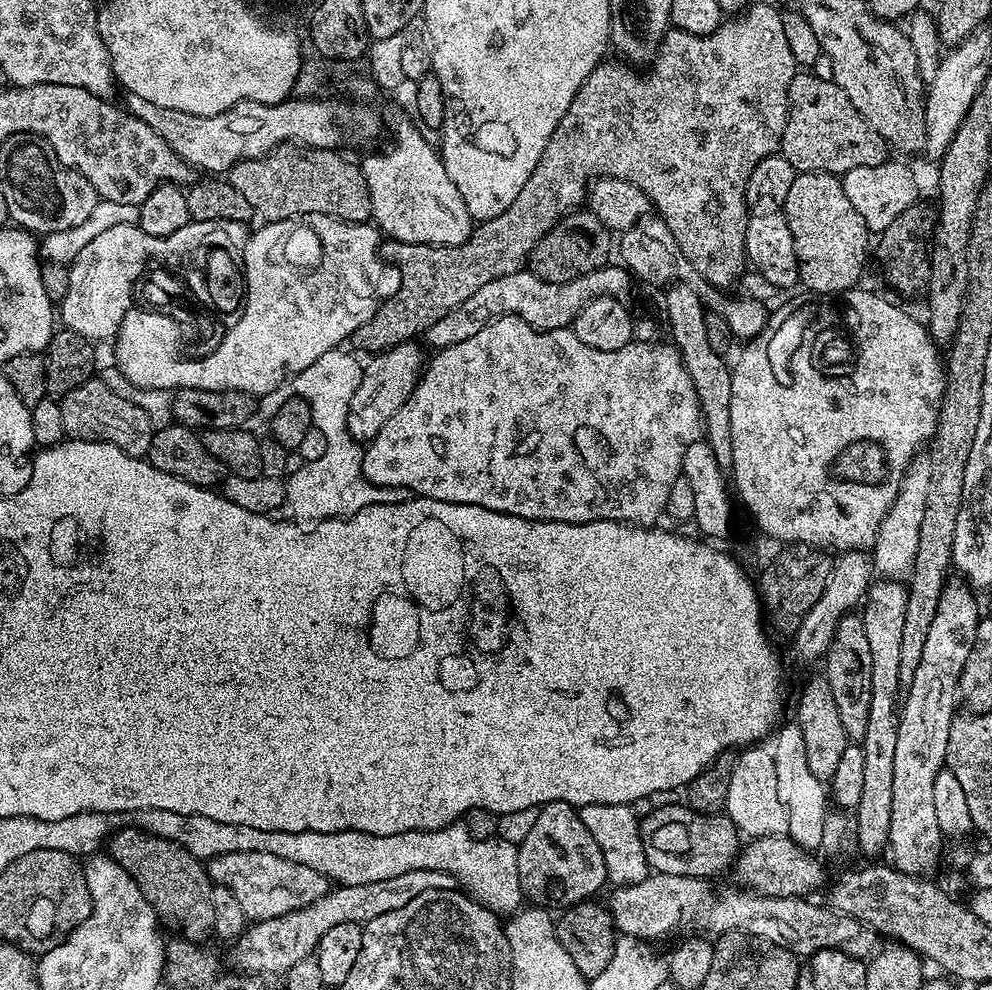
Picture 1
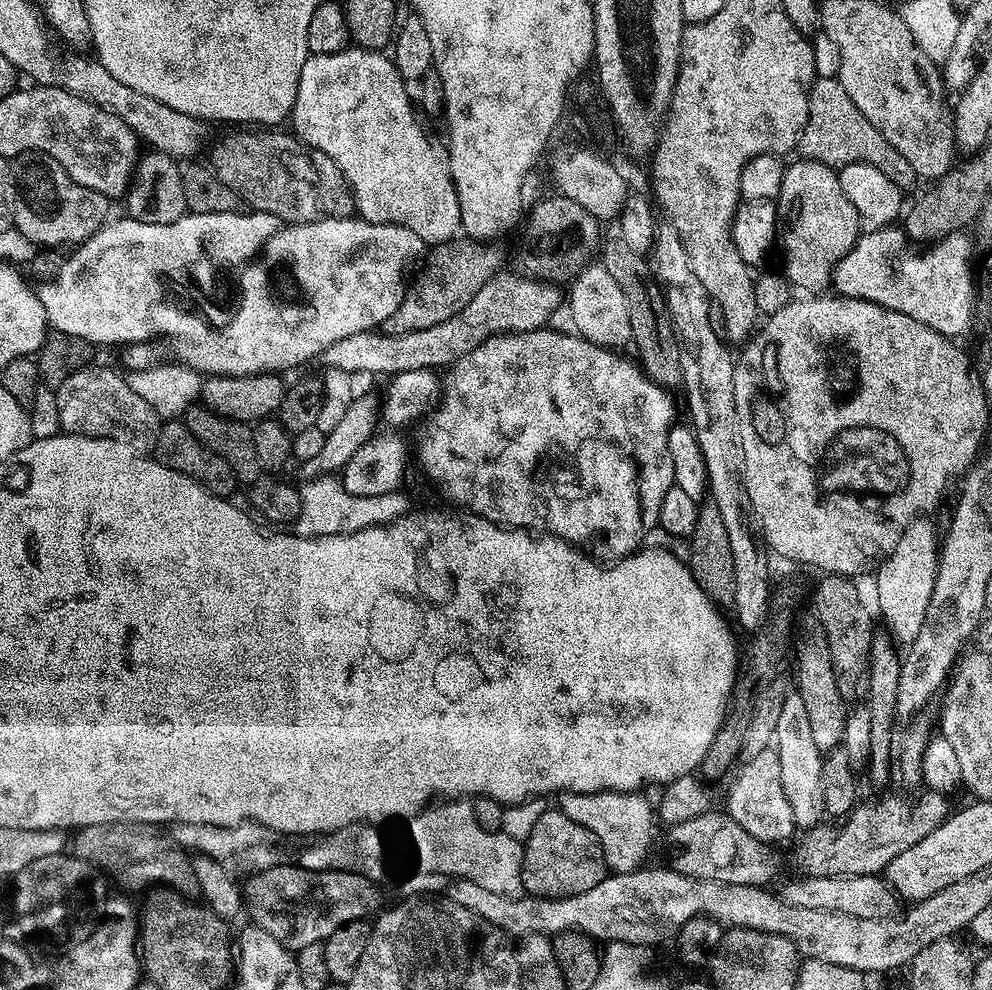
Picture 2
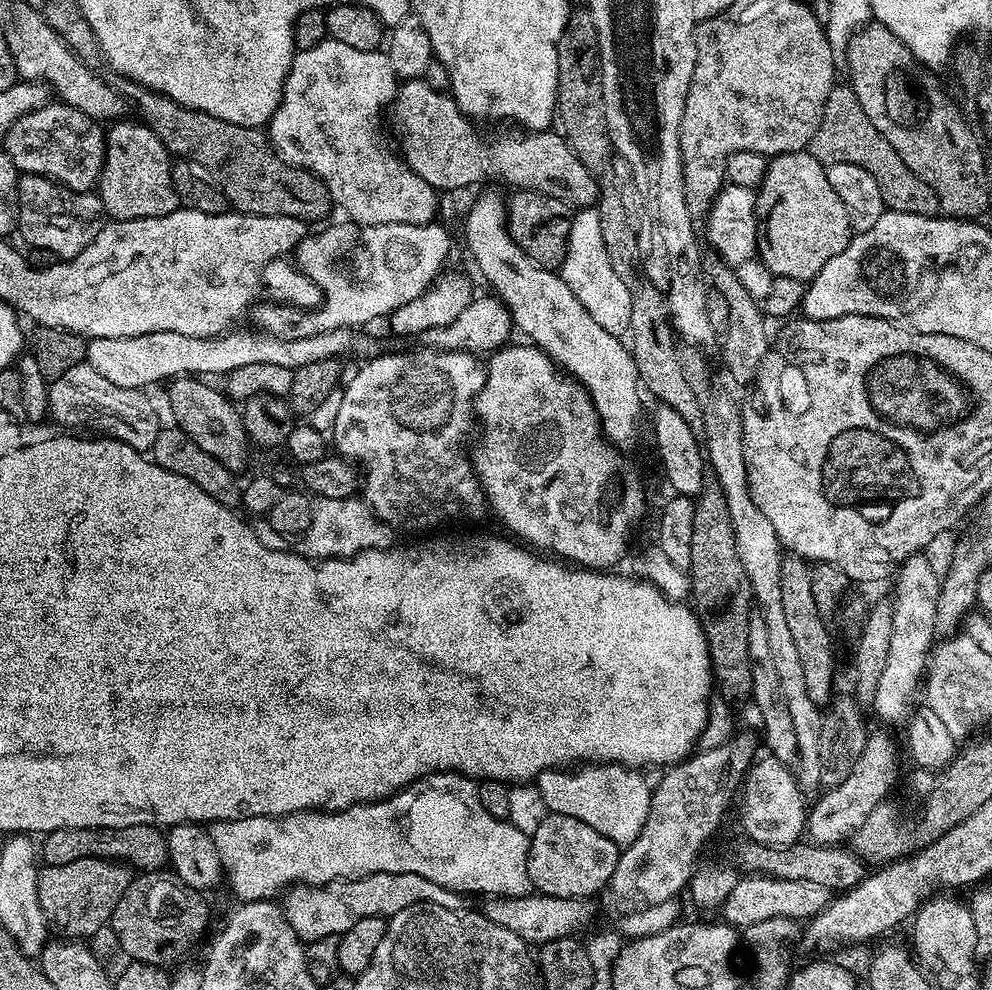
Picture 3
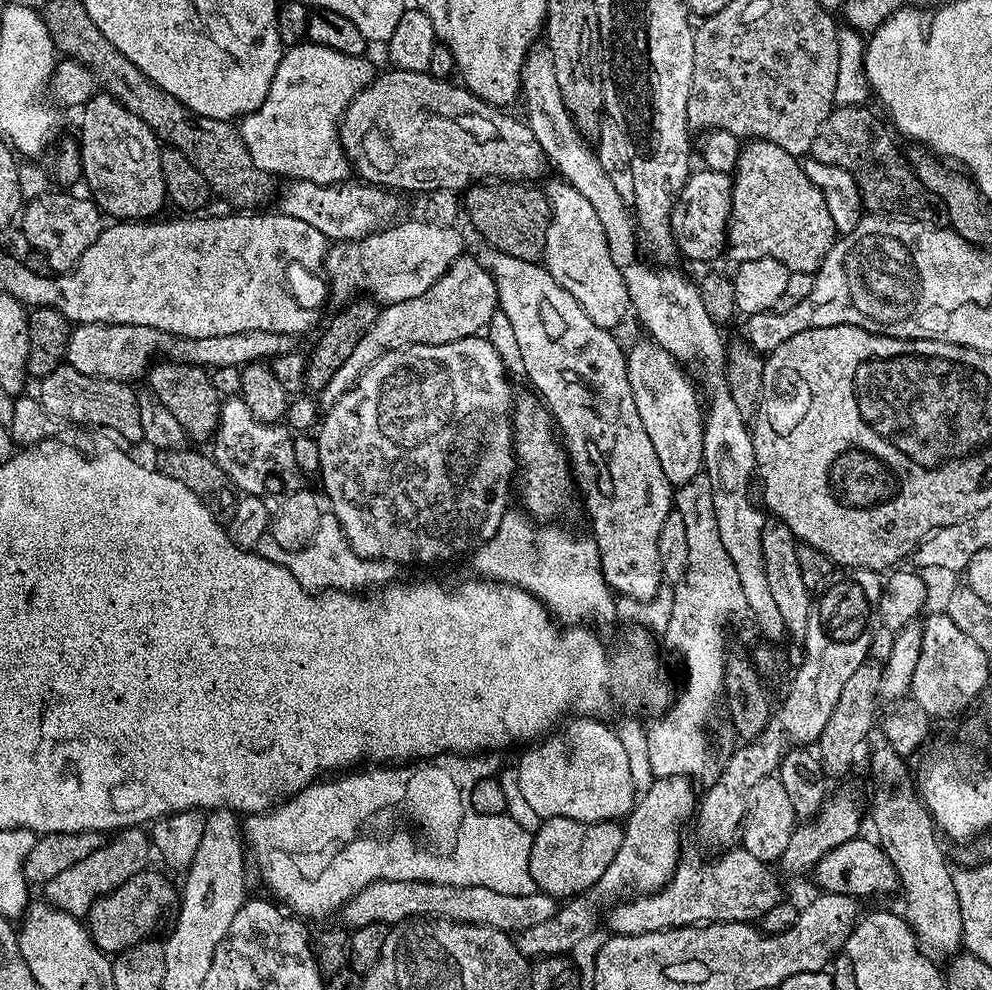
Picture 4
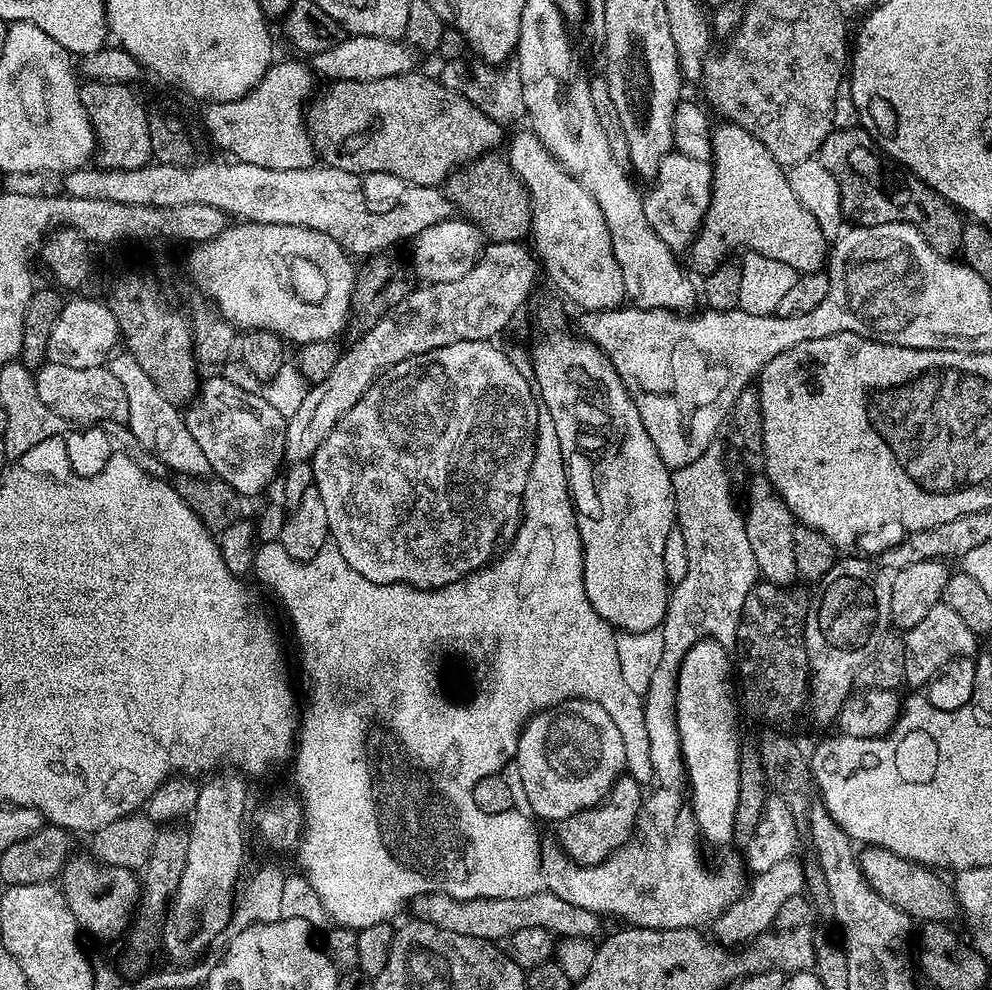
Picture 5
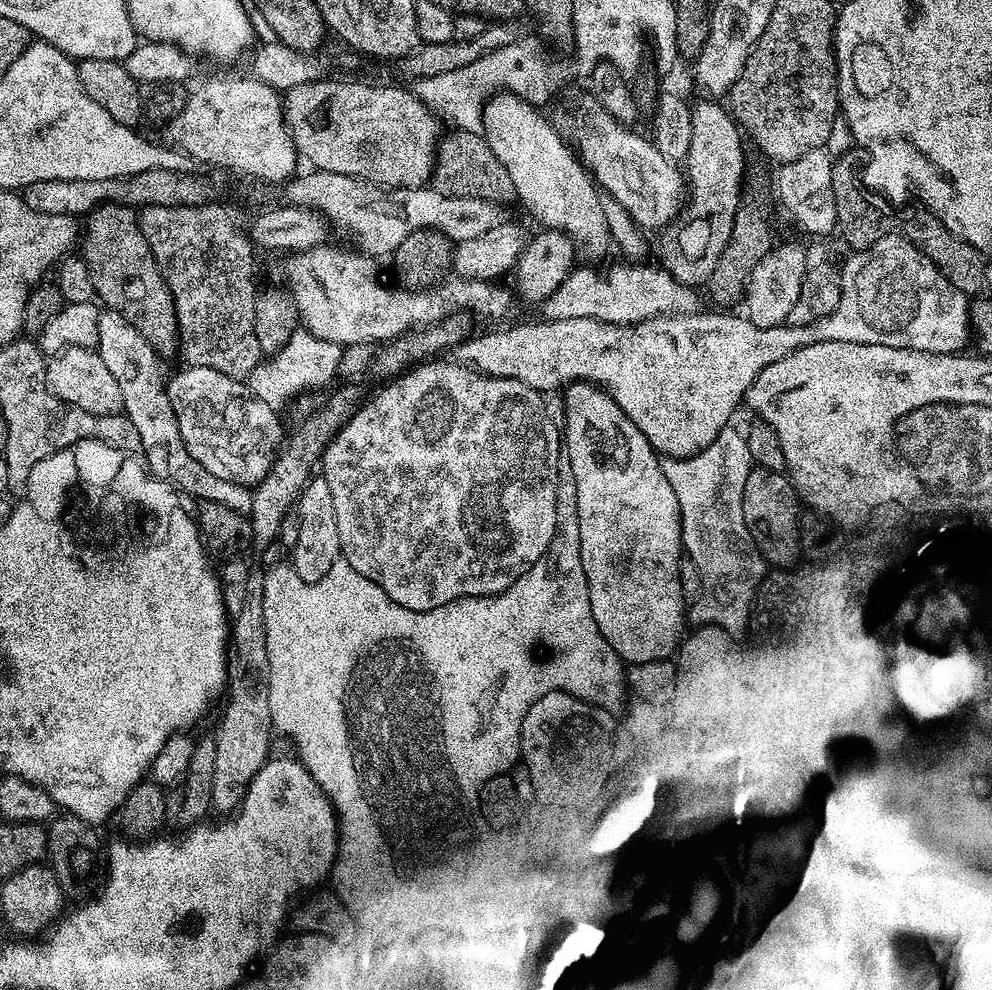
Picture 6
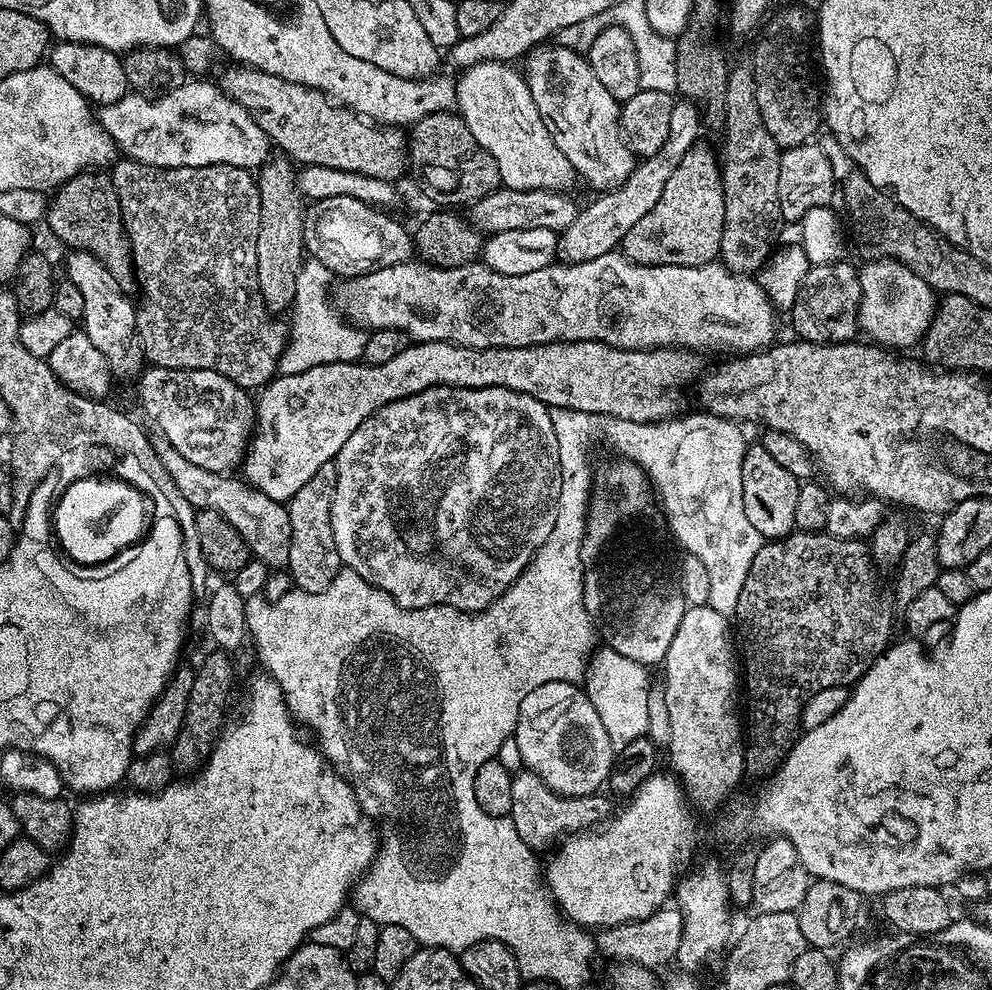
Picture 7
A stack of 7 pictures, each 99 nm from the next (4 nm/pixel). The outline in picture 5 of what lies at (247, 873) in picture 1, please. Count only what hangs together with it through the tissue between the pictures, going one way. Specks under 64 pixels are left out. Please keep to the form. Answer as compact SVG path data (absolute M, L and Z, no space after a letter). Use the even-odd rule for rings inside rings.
M541 890L522 898L474 898L459 900L450 898L441 892L431 892L415 901L415 919L425 924L433 924L442 930L450 930L454 934L462 934L479 940L503 942L510 934L518 934L518 930L546 930L557 938L567 936L595 937L599 930L601 917L590 910L582 910L582 906L570 906L558 894Z

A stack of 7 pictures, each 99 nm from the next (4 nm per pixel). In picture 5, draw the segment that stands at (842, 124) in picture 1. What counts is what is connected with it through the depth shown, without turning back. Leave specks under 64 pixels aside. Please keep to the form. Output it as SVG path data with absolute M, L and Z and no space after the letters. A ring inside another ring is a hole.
M864 126L838 128L825 138L818 159L840 187L842 210L853 225L882 226L883 224L915 224L934 251L952 258L959 253L962 230L965 223L961 213L946 198L942 198L930 186L926 186L911 174L900 174L895 180L884 173L886 160L878 151L878 145L869 129Z

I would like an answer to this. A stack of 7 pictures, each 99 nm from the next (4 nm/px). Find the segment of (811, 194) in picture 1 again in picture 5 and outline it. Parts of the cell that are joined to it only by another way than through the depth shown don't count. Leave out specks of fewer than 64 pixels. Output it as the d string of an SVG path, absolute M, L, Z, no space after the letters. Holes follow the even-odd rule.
M720 122L711 129L712 134L712 197L710 206L704 215L700 232L692 241L690 255L692 264L707 274L725 259L727 252L736 252L742 248L745 253L757 252L768 258L778 259L794 269L802 272L819 272L825 267L830 251L829 237L822 234L822 226L818 226L814 214L798 202L798 194L790 190L790 182L785 165L774 158L771 147L761 137L747 132L742 126Z

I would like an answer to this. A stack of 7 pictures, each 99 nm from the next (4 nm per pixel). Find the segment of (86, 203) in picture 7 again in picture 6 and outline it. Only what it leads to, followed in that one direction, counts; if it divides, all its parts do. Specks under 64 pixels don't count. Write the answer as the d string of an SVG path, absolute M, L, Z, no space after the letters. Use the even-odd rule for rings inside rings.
M103 203L88 212L86 219L78 248L81 248L79 251L86 262L86 270L90 270L95 299L111 311L122 314L122 318L126 318L126 322L130 322L130 326L150 342L157 356L175 357L178 352L178 322L174 298L142 234L137 209L123 203Z

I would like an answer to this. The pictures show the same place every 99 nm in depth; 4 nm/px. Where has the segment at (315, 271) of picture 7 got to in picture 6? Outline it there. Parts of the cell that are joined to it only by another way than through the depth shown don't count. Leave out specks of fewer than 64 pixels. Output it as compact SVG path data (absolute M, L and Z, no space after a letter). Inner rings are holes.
M297 330L290 334L290 338L277 352L271 353L267 358L261 359L254 370L250 370L246 383L262 402L277 410L283 409L283 404L291 396L304 392L307 388L314 388L319 383L326 384L339 373L339 358L343 347L339 344L318 338L307 330Z

